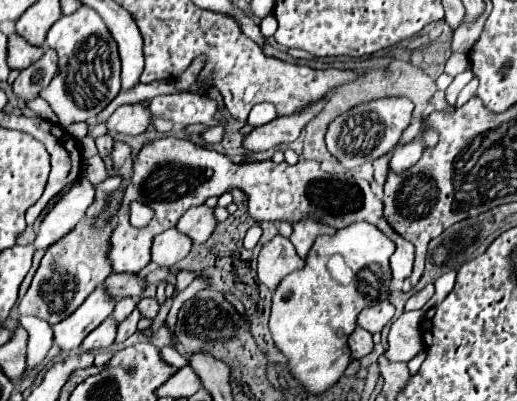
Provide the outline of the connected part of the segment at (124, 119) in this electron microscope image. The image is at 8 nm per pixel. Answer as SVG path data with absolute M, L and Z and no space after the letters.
M142 102L118 106L106 122L110 132L120 132L120 134L142 134L150 124L158 132L170 132L174 128L170 120L154 116Z

